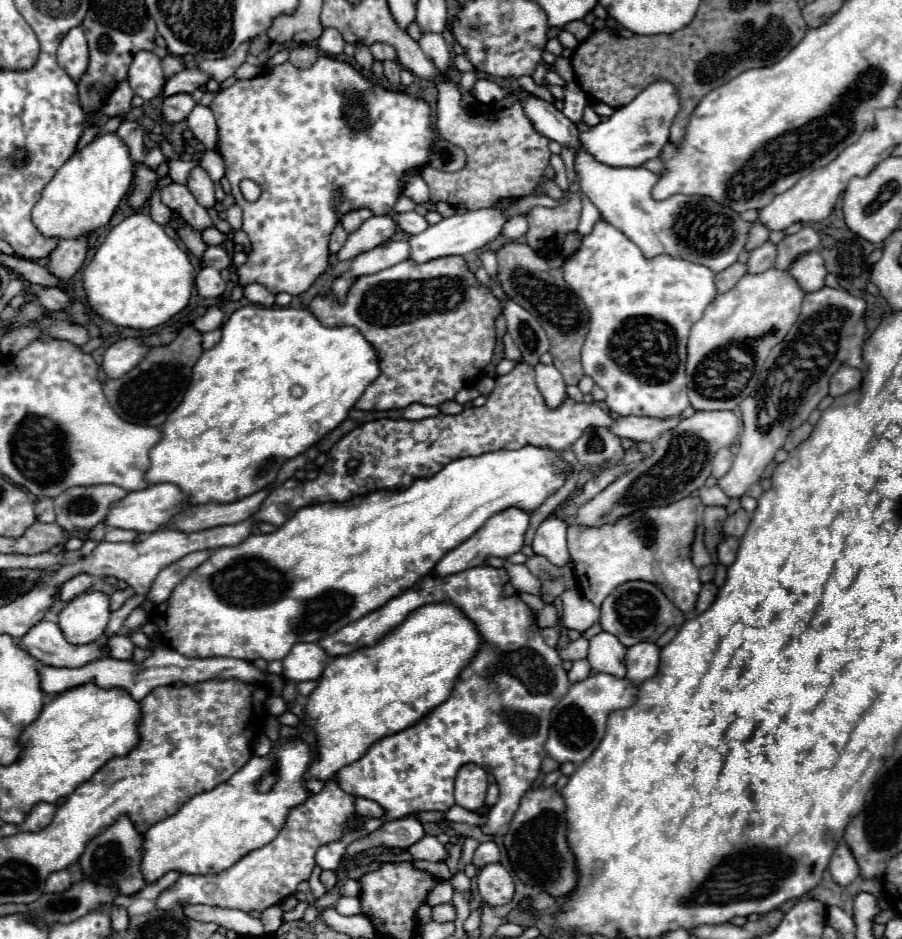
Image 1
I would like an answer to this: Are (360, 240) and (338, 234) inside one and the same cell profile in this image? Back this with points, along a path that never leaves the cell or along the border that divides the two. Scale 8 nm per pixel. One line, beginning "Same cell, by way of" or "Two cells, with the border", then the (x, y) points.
Two cells, with the border (337, 254), (341, 250), (341, 247), (343, 247), (343, 245), (346, 243), (346, 240), (349, 238), (349, 234)

